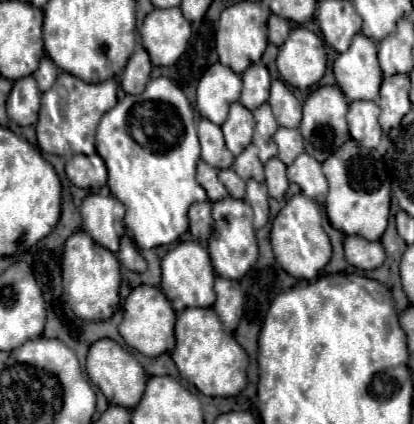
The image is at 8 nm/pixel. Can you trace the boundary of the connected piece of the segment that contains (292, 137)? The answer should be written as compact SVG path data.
M279 128L277 134L273 136L273 140L279 146L281 162L285 162L287 166L289 166L289 162L293 162L293 158L297 158L297 154L301 154L305 150L301 132L297 128Z

